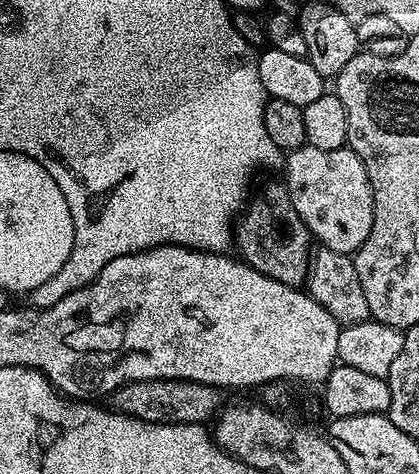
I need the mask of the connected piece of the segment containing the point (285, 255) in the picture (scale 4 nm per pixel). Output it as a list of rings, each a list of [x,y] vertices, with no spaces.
[[[284,182],[269,183],[252,192],[235,224],[235,251],[237,247],[236,254],[244,262],[283,285],[301,289],[306,286],[309,277],[309,243],[309,231],[299,213],[295,213],[295,205],[291,205]]]

